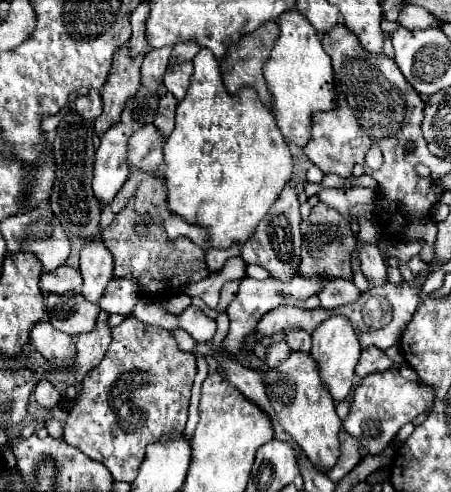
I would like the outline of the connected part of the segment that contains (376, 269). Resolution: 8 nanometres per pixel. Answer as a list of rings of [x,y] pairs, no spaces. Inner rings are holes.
[[[363,243],[359,247],[361,257],[361,271],[369,279],[371,285],[383,285],[385,279],[385,261],[379,253],[379,247],[373,243]]]

